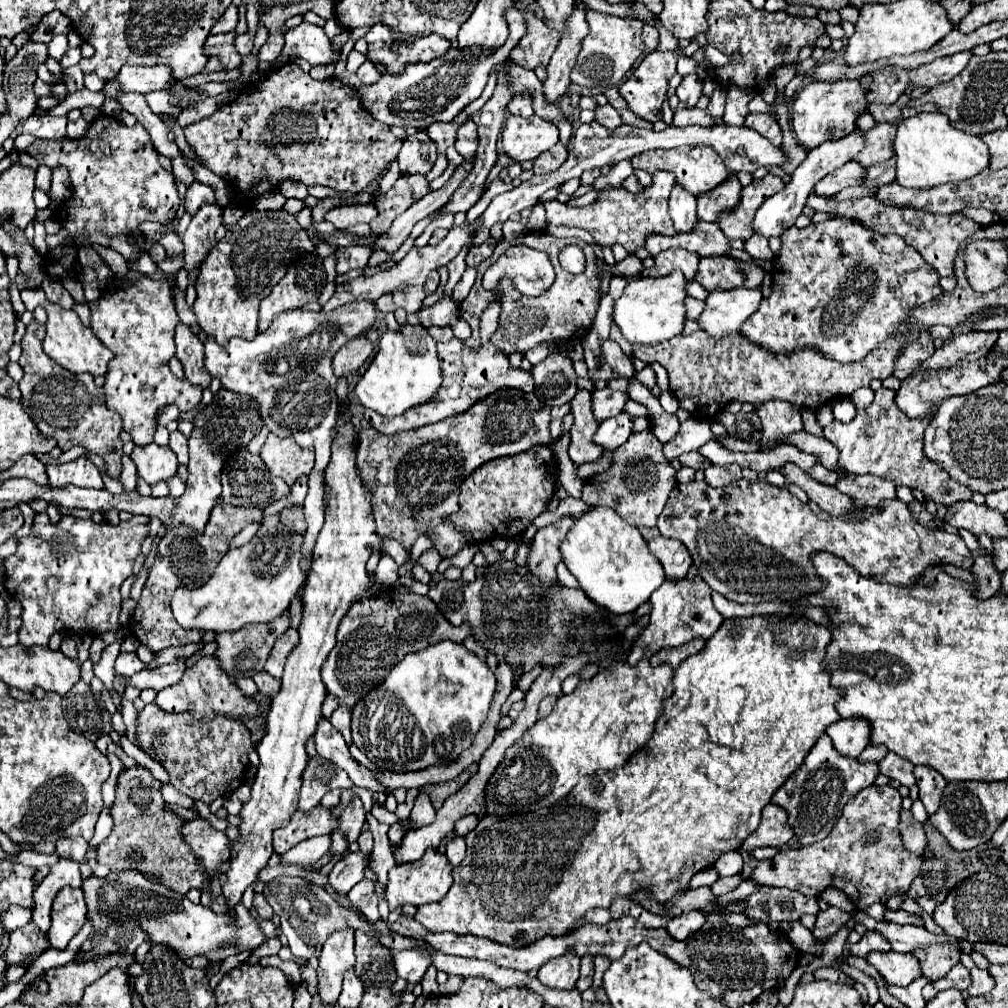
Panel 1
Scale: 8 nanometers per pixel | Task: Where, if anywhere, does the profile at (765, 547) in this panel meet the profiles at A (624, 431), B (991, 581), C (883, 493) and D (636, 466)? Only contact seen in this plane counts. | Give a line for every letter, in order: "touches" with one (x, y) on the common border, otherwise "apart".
A: apart
B: touches (968, 548)
C: touches (886, 500)
D: touches (665, 504)

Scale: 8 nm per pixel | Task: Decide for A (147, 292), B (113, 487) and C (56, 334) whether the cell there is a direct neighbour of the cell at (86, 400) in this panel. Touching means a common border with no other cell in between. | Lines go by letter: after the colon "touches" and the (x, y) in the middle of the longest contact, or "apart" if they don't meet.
A: touches (112, 409)
B: touches (105, 464)
C: touches (56, 361)

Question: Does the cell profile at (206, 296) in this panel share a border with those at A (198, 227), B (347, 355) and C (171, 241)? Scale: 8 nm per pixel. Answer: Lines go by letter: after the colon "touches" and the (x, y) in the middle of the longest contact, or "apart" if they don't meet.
A: touches (210, 249)
B: apart
C: apart

